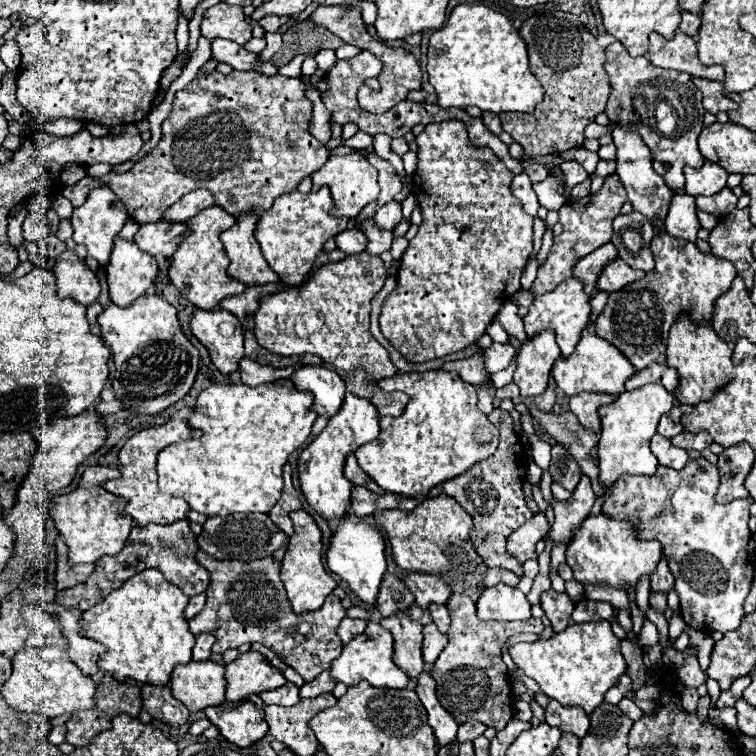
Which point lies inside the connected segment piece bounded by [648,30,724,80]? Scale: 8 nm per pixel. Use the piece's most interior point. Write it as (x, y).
(680, 53)

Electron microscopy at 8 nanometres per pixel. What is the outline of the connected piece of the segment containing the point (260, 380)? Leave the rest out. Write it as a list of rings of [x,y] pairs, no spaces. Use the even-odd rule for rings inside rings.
[[[242,358],[240,364],[240,378],[246,386],[260,386],[260,384],[270,384],[282,378],[292,378],[292,374],[298,370],[300,366],[288,366],[288,368],[272,368],[272,366],[260,366],[256,360],[252,358]]]

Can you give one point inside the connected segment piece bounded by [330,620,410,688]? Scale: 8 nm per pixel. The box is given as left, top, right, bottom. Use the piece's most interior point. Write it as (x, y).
(368, 657)

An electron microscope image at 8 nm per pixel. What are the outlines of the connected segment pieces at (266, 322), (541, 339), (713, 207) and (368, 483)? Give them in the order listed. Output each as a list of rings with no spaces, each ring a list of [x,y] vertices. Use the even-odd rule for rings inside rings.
[[[368,252],[316,268],[304,284],[260,300],[260,308],[254,314],[258,344],[278,356],[298,356],[306,352],[320,356],[332,364],[346,382],[346,392],[374,400],[380,416],[400,416],[408,398],[380,396],[376,382],[396,374],[396,368],[384,346],[380,346],[368,330],[370,300],[382,288],[386,276],[388,272],[380,256],[370,256]]]
[[[540,332],[522,344],[514,372],[514,384],[520,388],[522,398],[534,398],[546,392],[552,364],[558,358],[560,348],[552,332]]]
[[[722,188],[722,192],[718,192],[716,196],[698,196],[696,198],[696,206],[702,212],[714,214],[714,216],[728,216],[734,208],[736,208],[738,198],[734,196],[734,192],[730,188]]]
[[[352,454],[350,458],[346,458],[346,468],[344,468],[344,474],[346,474],[346,478],[352,482],[352,484],[356,484],[356,486],[366,486],[366,488],[372,488],[372,492],[376,492],[376,494],[384,494],[386,490],[380,490],[380,486],[358,466],[358,460],[356,460],[356,456]]]

